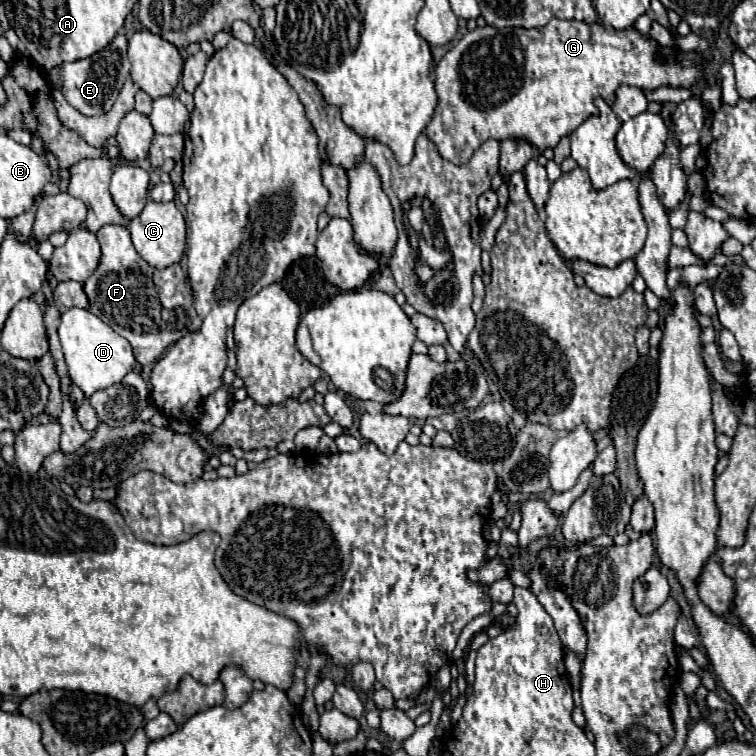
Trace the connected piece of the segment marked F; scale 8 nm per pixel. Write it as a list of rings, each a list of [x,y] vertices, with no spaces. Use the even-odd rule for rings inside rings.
[[[116,224],[104,226],[98,232],[98,242],[102,246],[102,260],[96,272],[84,284],[84,290],[90,300],[90,312],[96,314],[108,326],[112,326],[114,332],[118,332],[132,344],[134,356],[142,366],[154,364],[154,360],[158,360],[168,346],[178,342],[184,334],[200,328],[202,320],[194,310],[194,296],[192,292],[188,294],[186,286],[172,284],[172,280],[180,280],[178,276],[172,278],[172,276],[164,276],[162,272],[162,280],[156,280],[156,270],[154,268],[148,270],[148,264],[134,250],[128,228]],[[164,284],[166,288],[170,288],[166,292],[176,292],[176,294],[168,294],[168,302],[166,302],[168,308],[160,300],[160,288],[164,288]],[[148,306],[156,306],[154,310],[150,310],[150,314],[154,316],[148,316]]]

